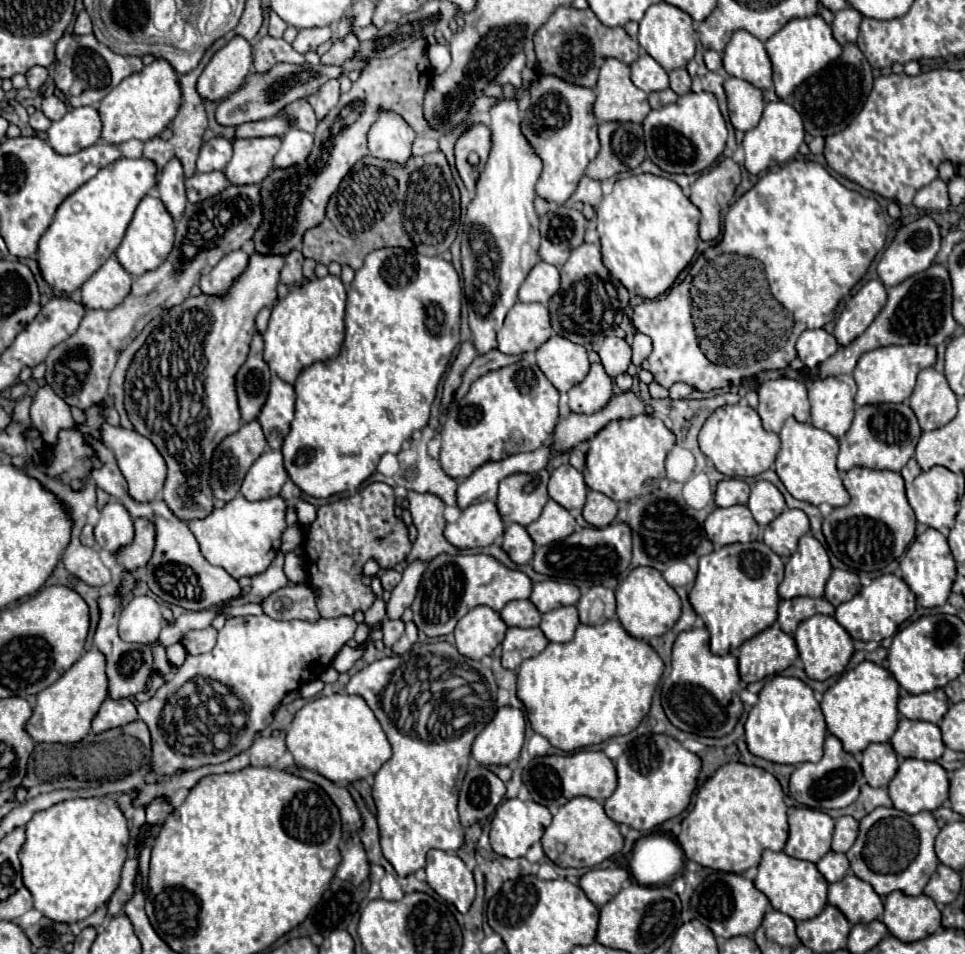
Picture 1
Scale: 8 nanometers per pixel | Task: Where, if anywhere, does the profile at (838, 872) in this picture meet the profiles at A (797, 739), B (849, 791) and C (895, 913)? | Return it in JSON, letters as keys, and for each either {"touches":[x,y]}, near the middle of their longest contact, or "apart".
{"A":"apart","B":"apart","C":"apart"}

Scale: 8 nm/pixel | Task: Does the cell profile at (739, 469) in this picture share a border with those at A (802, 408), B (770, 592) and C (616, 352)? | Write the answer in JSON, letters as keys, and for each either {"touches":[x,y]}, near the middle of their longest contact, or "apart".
{"A":{"touches":[762,424]},"B":"apart","C":"apart"}

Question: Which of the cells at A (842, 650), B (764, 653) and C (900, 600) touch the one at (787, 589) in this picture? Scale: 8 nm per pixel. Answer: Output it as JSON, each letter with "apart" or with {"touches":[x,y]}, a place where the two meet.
{"A":"apart","B":"apart","C":"apart"}

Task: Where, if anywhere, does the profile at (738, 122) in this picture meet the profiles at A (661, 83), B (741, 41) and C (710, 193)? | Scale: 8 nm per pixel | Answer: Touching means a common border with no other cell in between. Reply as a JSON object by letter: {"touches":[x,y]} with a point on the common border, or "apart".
{"A":"apart","B":{"touches":[746,81]},"C":"apart"}

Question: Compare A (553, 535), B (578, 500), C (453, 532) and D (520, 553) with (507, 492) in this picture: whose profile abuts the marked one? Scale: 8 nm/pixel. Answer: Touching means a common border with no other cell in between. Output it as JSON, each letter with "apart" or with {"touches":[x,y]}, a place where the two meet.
{"A":{"touches":[540,513]},"B":{"touches":[546,487]},"C":{"touches":[499,514]},"D":{"touches":[516,523]}}

